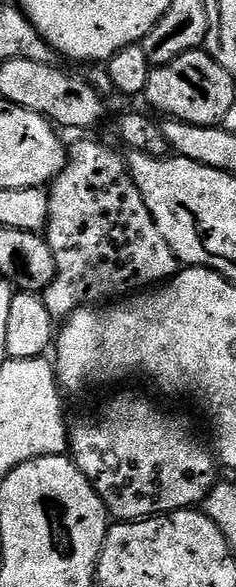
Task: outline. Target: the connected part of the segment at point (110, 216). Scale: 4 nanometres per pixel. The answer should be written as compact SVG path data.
M97 141L70 144L63 171L53 178L47 194L47 240L55 255L55 272L43 296L54 319L66 319L77 309L94 303L160 286L178 272L173 248L159 235L159 227L151 211L147 211L143 195L139 195L139 187L135 187L126 158L115 150Z

